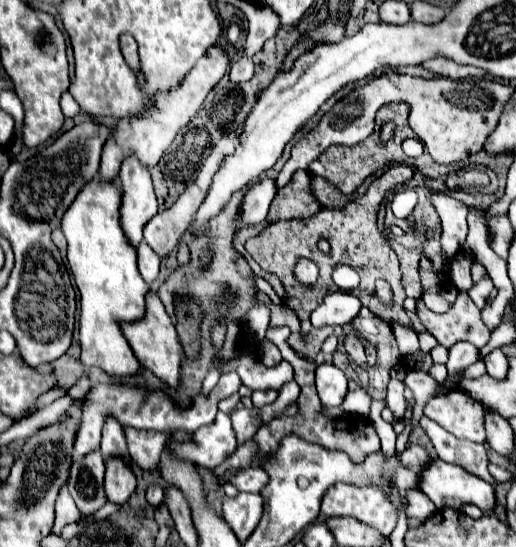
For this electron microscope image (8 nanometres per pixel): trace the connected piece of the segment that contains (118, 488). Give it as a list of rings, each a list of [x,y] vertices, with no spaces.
[[[110,456],[106,460],[104,488],[108,500],[116,504],[124,504],[136,490],[136,476],[132,472],[132,466],[126,464],[120,456]]]

